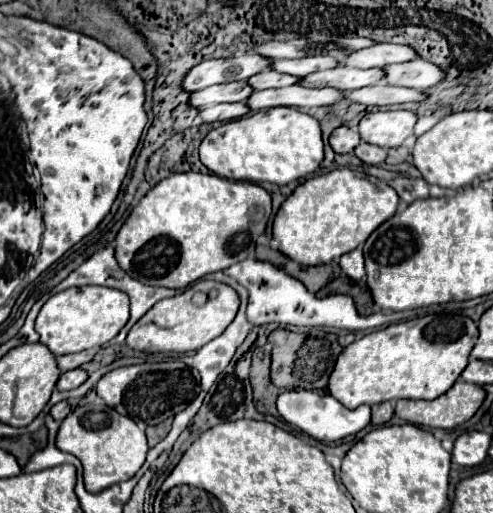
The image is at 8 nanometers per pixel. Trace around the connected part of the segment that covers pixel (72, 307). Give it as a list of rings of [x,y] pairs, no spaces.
[[[84,285],[52,295],[36,317],[36,331],[40,333],[40,343],[44,343],[56,357],[60,357],[92,347],[102,347],[120,333],[128,319],[130,297],[126,293],[100,285]]]

